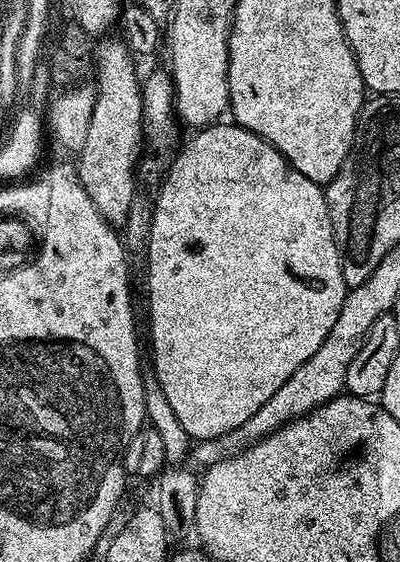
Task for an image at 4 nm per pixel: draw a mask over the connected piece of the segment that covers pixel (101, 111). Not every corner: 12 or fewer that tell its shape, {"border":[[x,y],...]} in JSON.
{"border":[[126,44],[93,56],[99,84],[79,181],[112,226],[137,199],[143,93]]}

